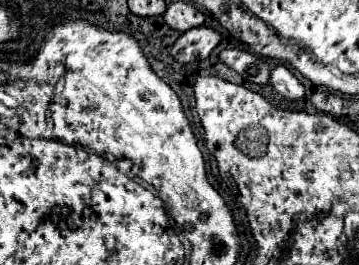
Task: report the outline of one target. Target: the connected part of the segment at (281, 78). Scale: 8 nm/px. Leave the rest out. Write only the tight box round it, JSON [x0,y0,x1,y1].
[270,64,304,98]

